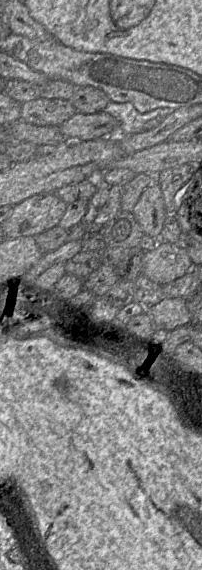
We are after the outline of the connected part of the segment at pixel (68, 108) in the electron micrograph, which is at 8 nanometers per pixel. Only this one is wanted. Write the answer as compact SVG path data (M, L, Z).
M37 98L21 104L21 120L37 126L60 126L77 113L70 100Z

